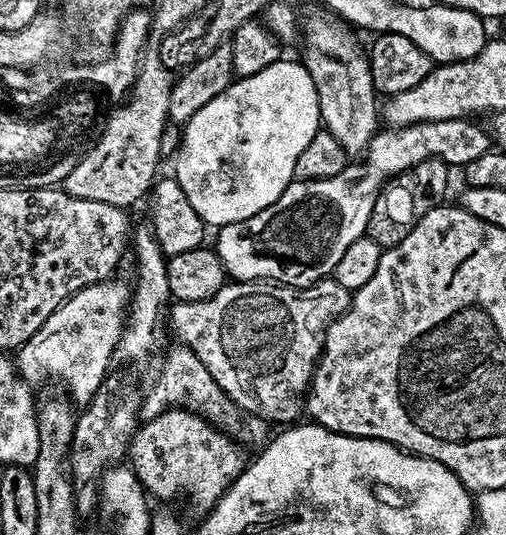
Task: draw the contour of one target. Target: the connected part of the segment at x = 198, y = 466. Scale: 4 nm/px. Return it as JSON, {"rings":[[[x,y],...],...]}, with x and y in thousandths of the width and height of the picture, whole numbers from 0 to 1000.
{"rings":[[[354,761],[314,770],[291,794],[275,793],[259,817],[253,867],[298,931],[344,936],[362,929],[391,963],[405,963],[478,886],[490,854],[478,849],[480,834],[460,815],[425,800],[395,774]]]}

